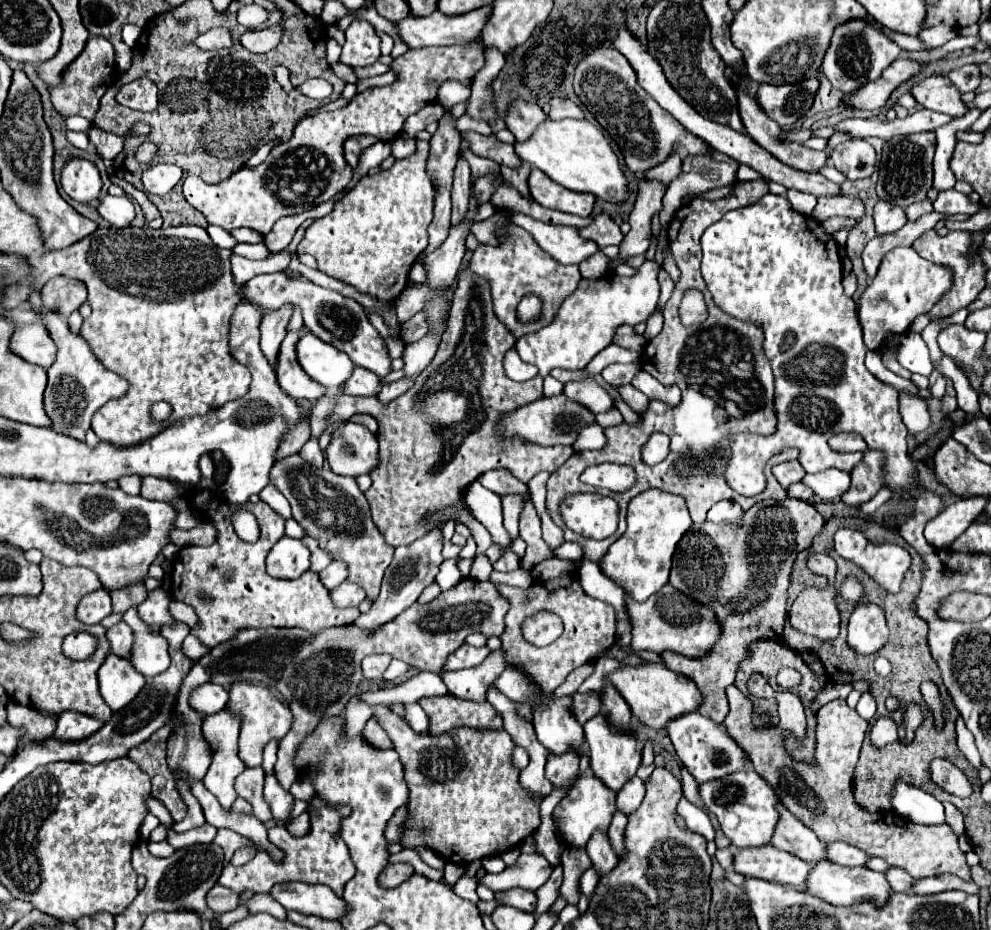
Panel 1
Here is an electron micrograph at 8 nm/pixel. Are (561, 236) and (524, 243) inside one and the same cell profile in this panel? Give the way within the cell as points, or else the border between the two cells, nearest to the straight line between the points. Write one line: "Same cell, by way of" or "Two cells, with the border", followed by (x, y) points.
Two cells, with the border (512, 224), (528, 231), (537, 242), (537, 245), (543, 251), (549, 253), (554, 260), (563, 265), (578, 265)

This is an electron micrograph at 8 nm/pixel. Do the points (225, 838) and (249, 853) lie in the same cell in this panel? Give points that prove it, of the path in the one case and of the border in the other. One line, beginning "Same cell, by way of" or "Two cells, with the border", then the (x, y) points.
Two cells, with the border (231, 864), (231, 859), (233, 858), (234, 852), (237, 849), (253, 844)

